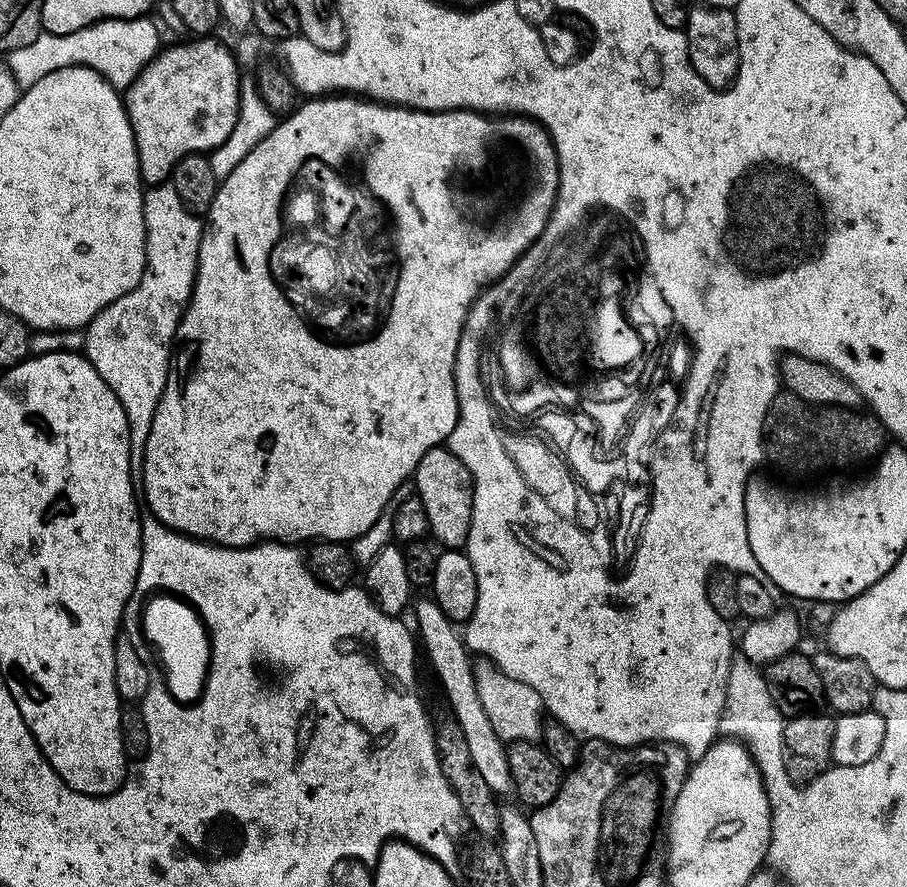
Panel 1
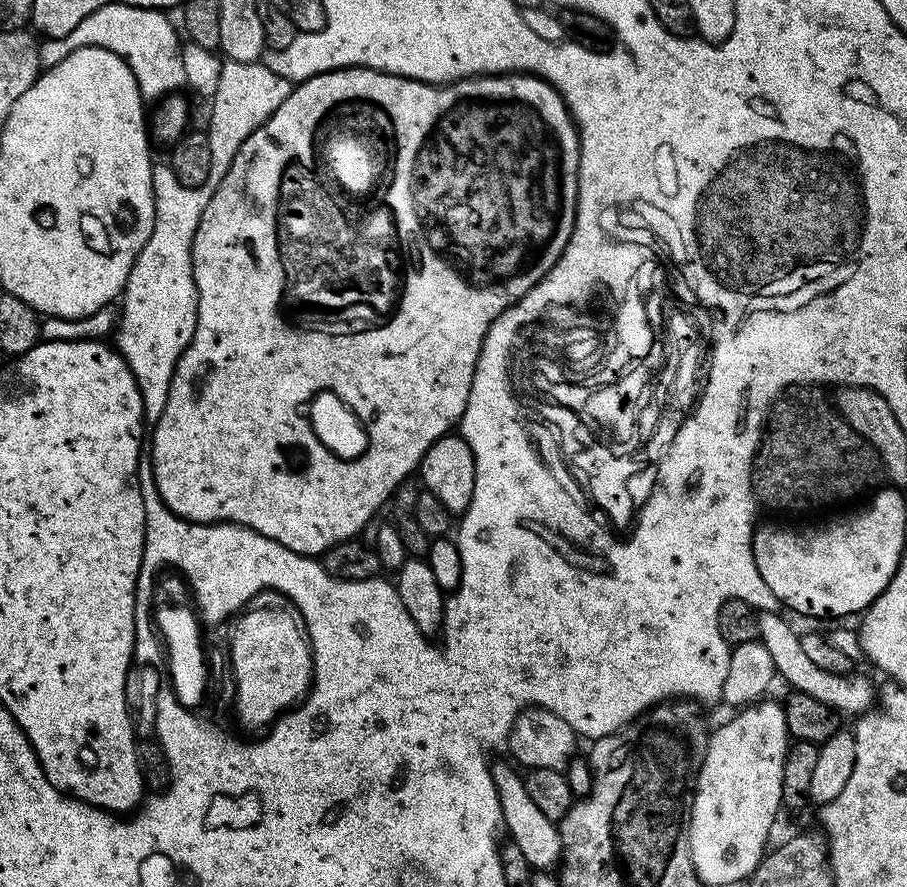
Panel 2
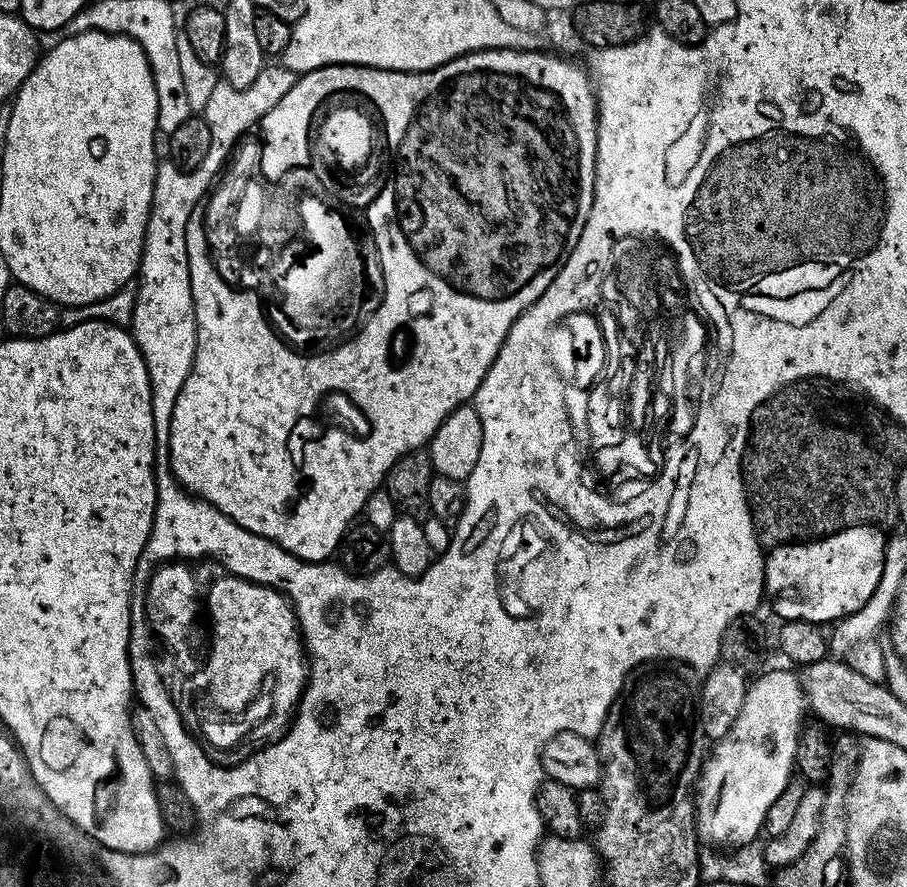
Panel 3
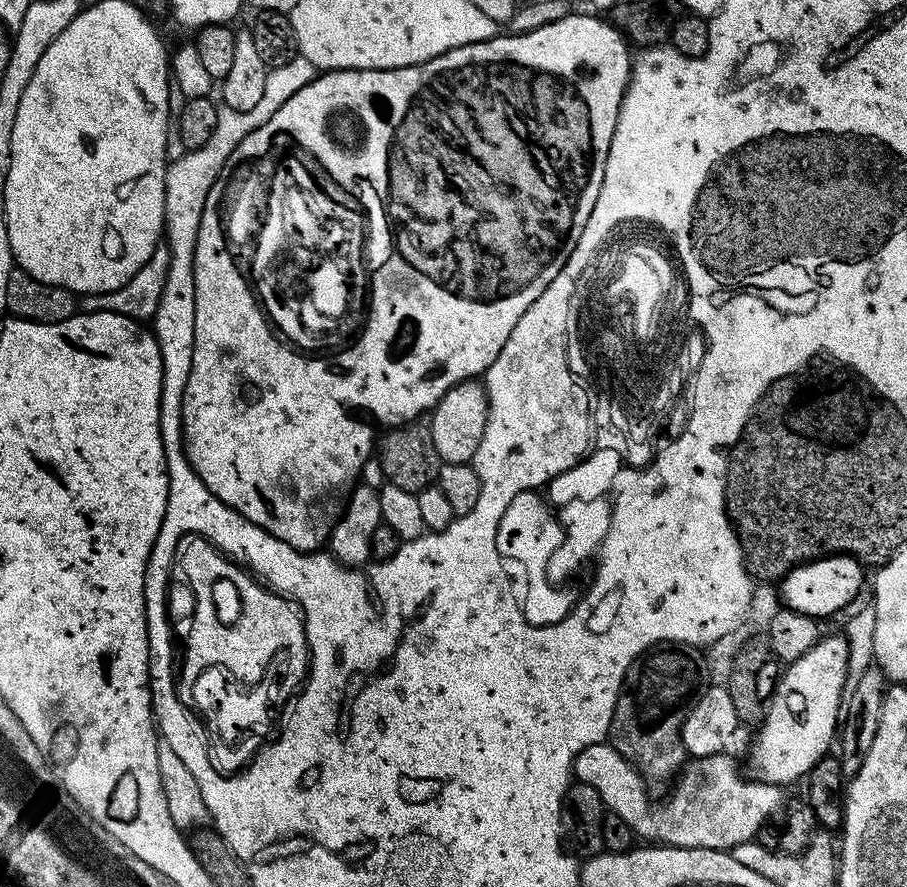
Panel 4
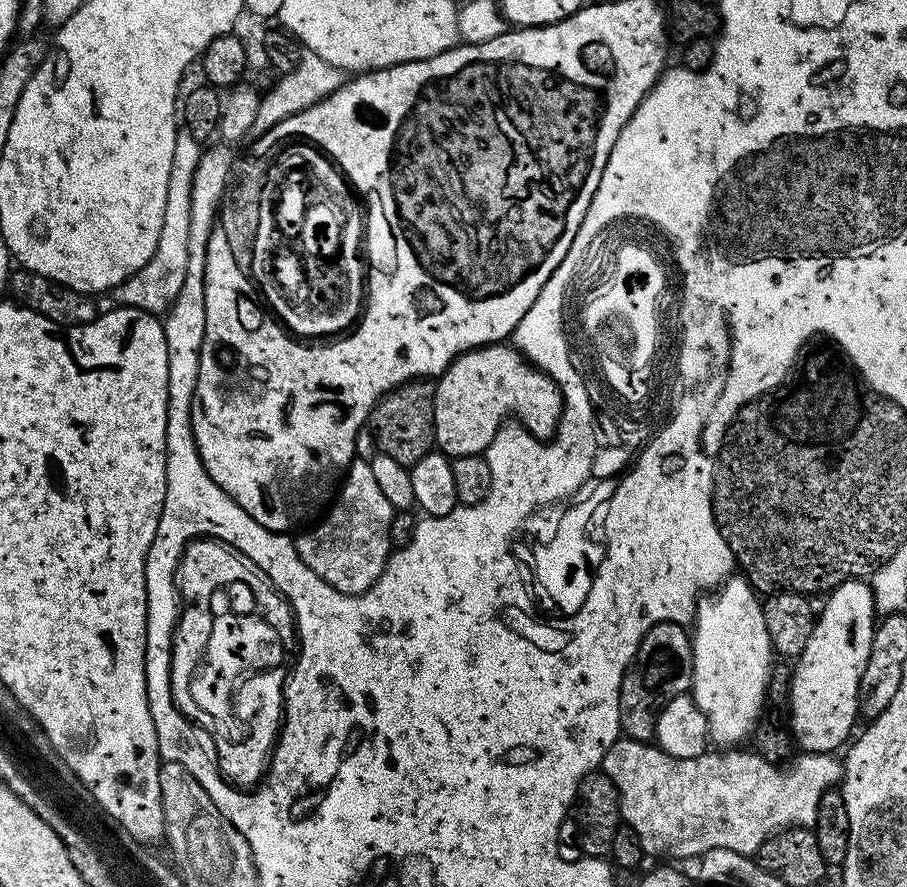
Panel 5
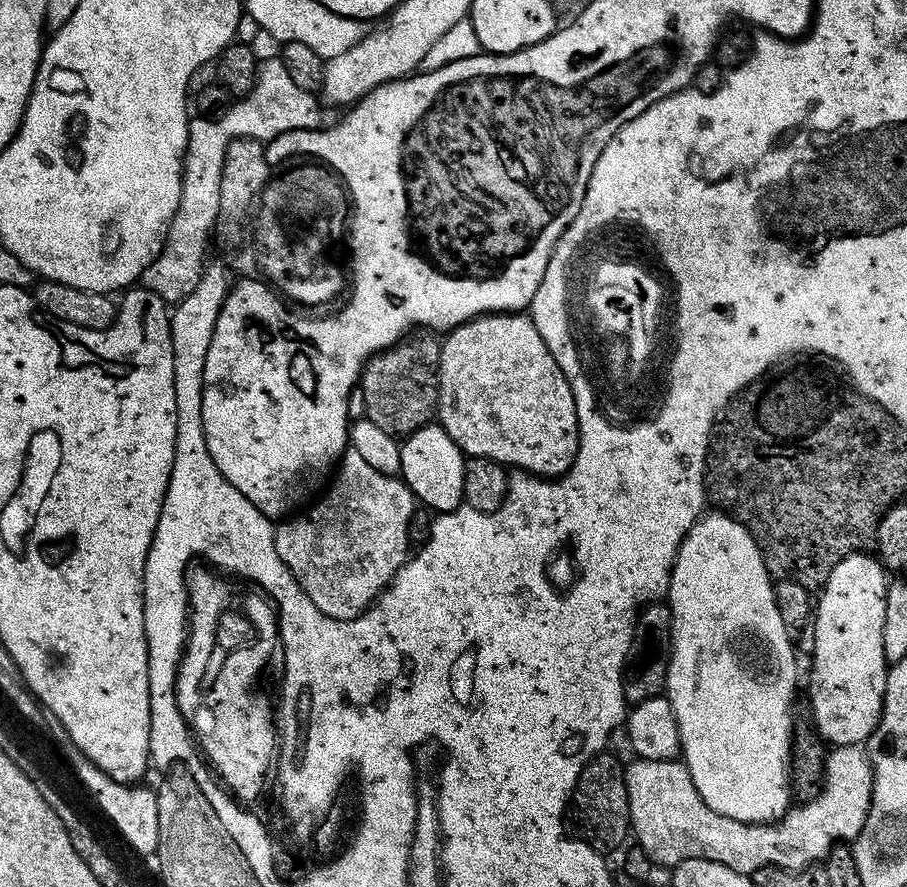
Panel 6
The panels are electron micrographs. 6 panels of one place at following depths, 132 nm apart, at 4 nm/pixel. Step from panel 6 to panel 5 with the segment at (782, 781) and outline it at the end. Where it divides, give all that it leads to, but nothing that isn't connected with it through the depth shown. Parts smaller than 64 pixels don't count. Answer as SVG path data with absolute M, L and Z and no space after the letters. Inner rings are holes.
M743 575L729 576L711 594L701 595L696 605L694 627L690 635L692 637L690 695L702 710L702 714L706 714L711 743L743 745L740 743L755 733L756 725L765 711L764 695L768 692L768 679L772 676L772 660L774 661L770 634L766 634L766 618L761 597Z

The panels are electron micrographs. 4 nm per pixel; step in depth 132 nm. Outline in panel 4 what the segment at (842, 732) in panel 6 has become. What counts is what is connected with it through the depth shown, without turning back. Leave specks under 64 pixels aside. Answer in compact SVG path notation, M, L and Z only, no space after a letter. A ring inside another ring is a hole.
M825 635L802 658L783 669L782 675L775 681L774 691L766 704L764 719L759 725L760 733L752 744L752 768L755 779L765 784L787 786L796 779L807 777L808 772L820 759L829 755L831 746L838 736L838 704L843 684L847 678L848 644L843 635Z

